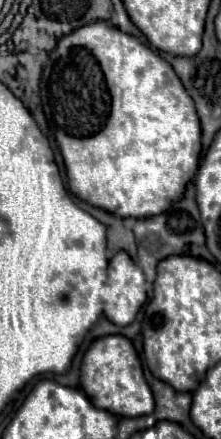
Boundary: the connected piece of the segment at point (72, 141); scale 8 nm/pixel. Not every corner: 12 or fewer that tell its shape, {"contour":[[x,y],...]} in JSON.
{"contour":[[97,20],[41,76],[69,190],[121,218],[201,154],[173,66]]}

